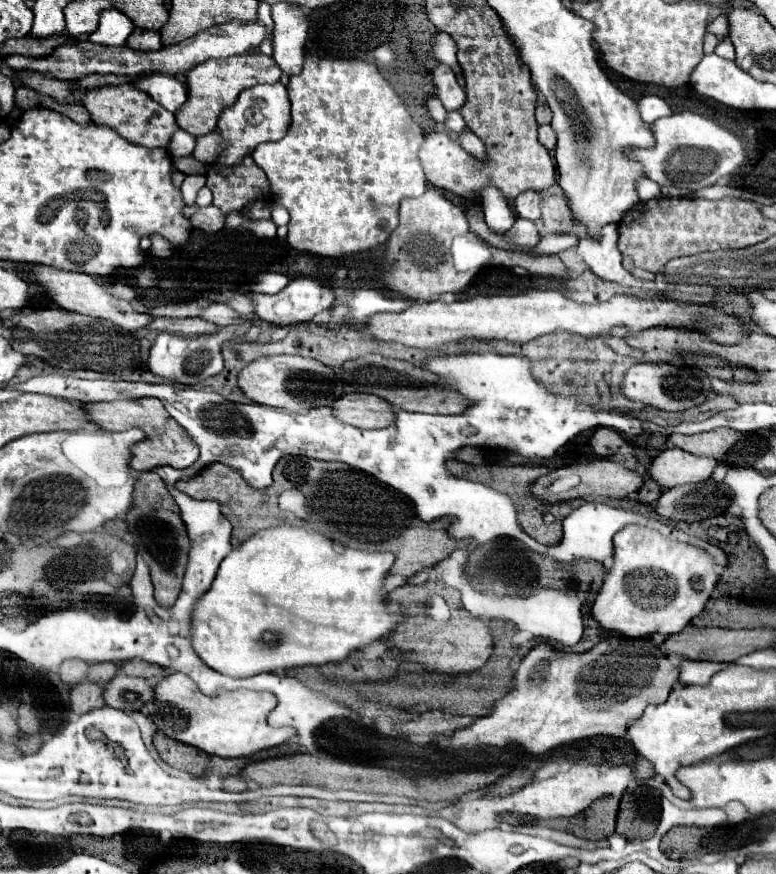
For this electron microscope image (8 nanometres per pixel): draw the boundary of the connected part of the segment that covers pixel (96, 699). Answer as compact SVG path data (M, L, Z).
M79 682L71 688L71 710L75 714L85 714L95 708L103 708L103 688L91 682Z

